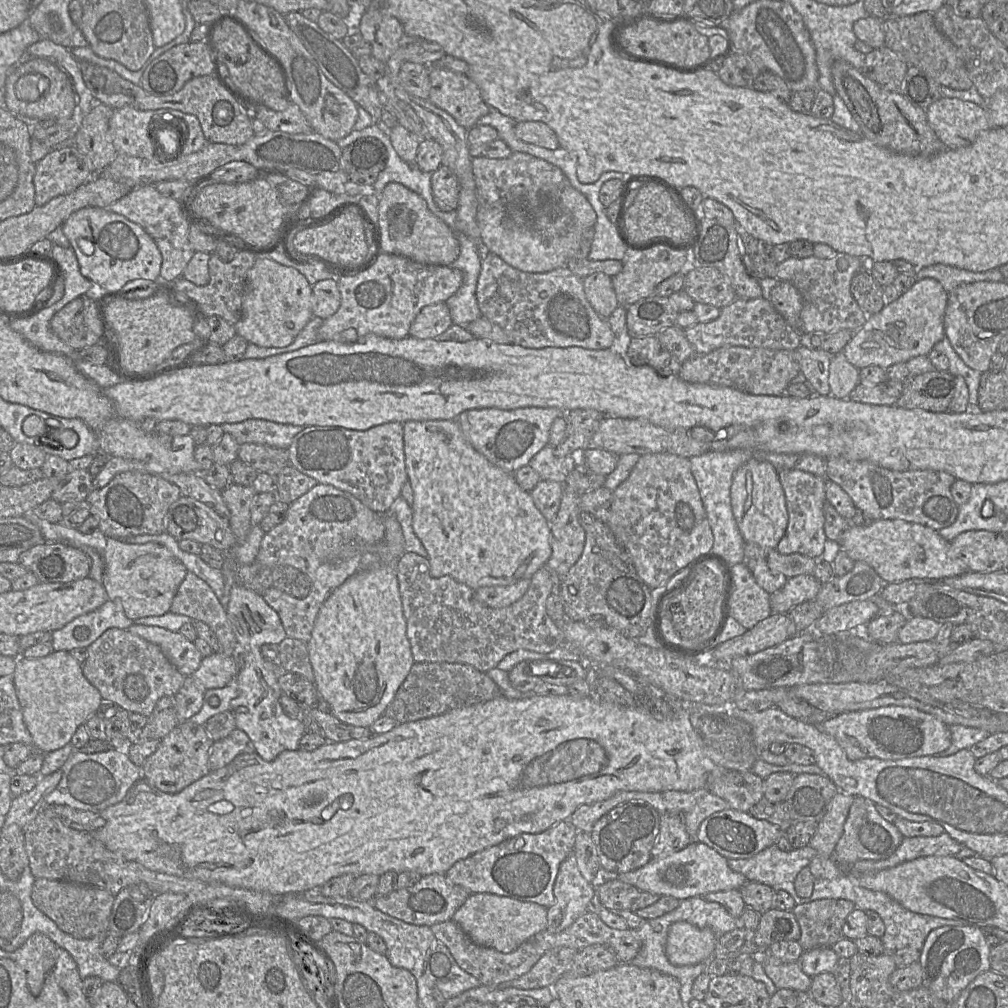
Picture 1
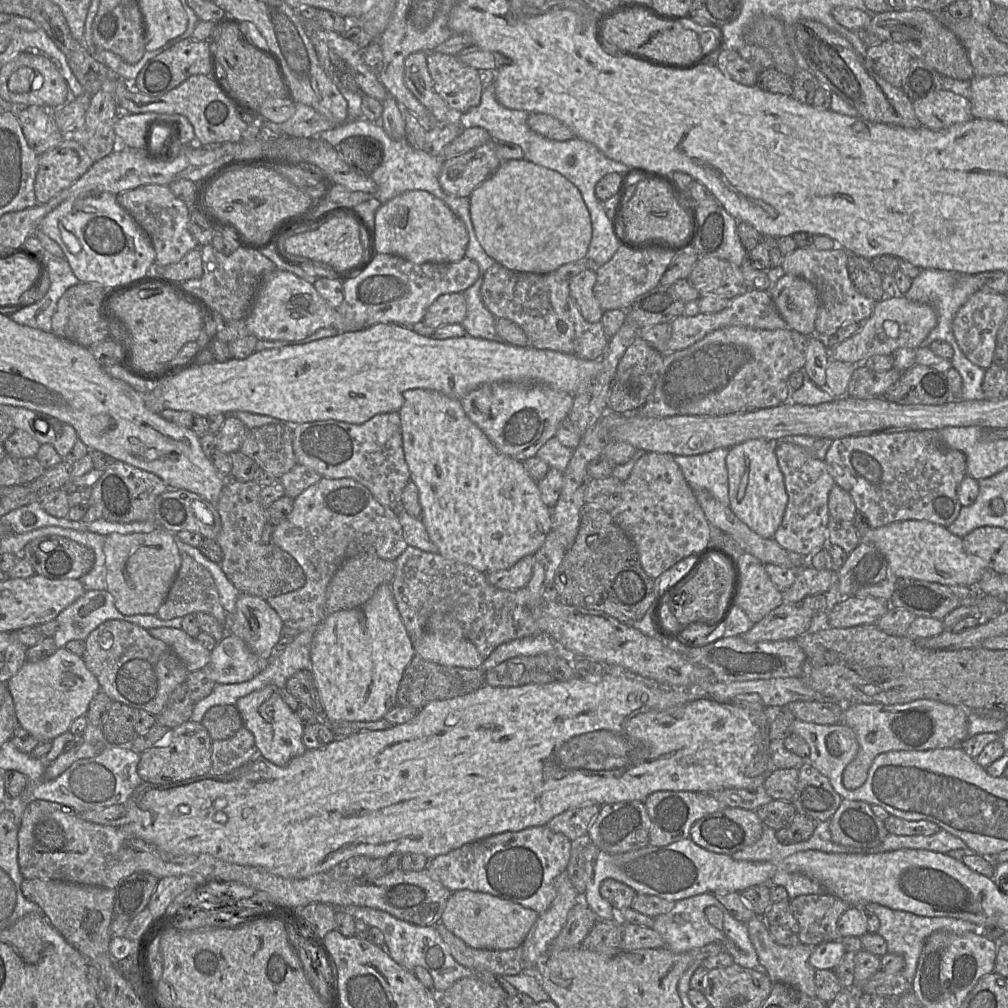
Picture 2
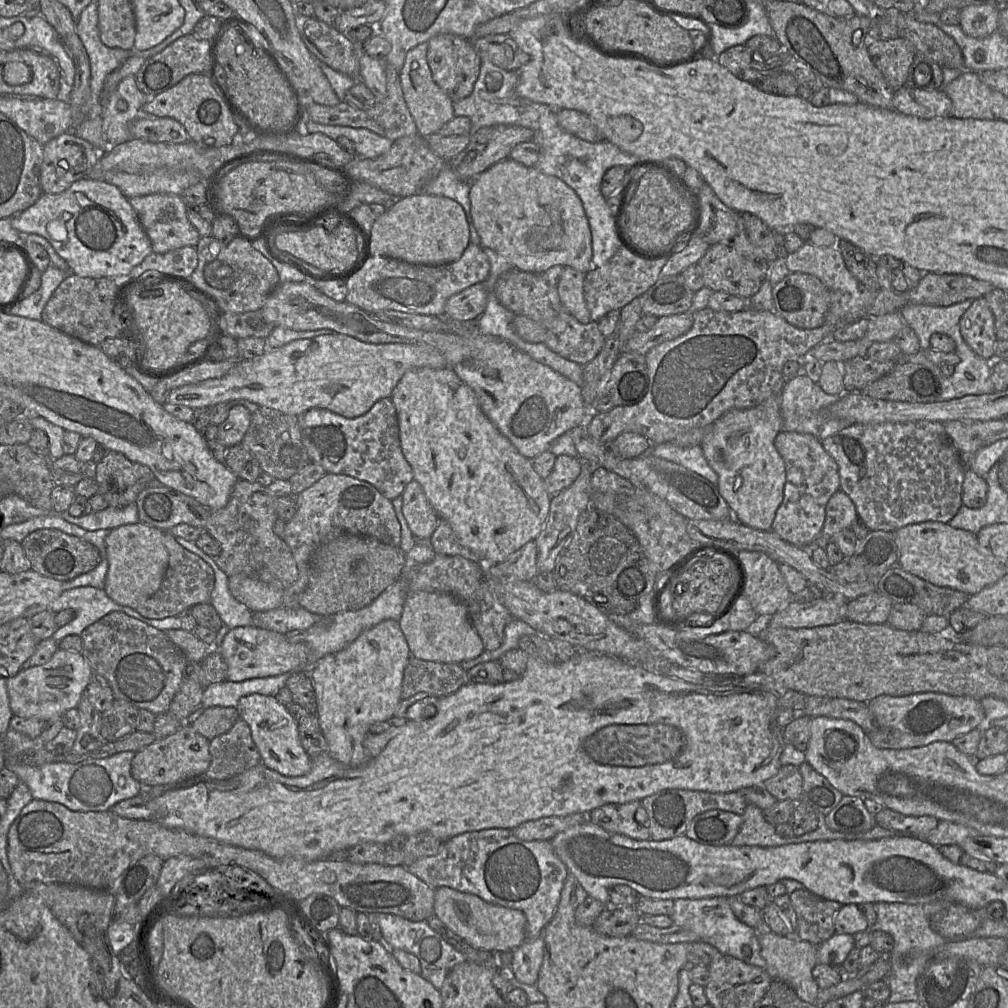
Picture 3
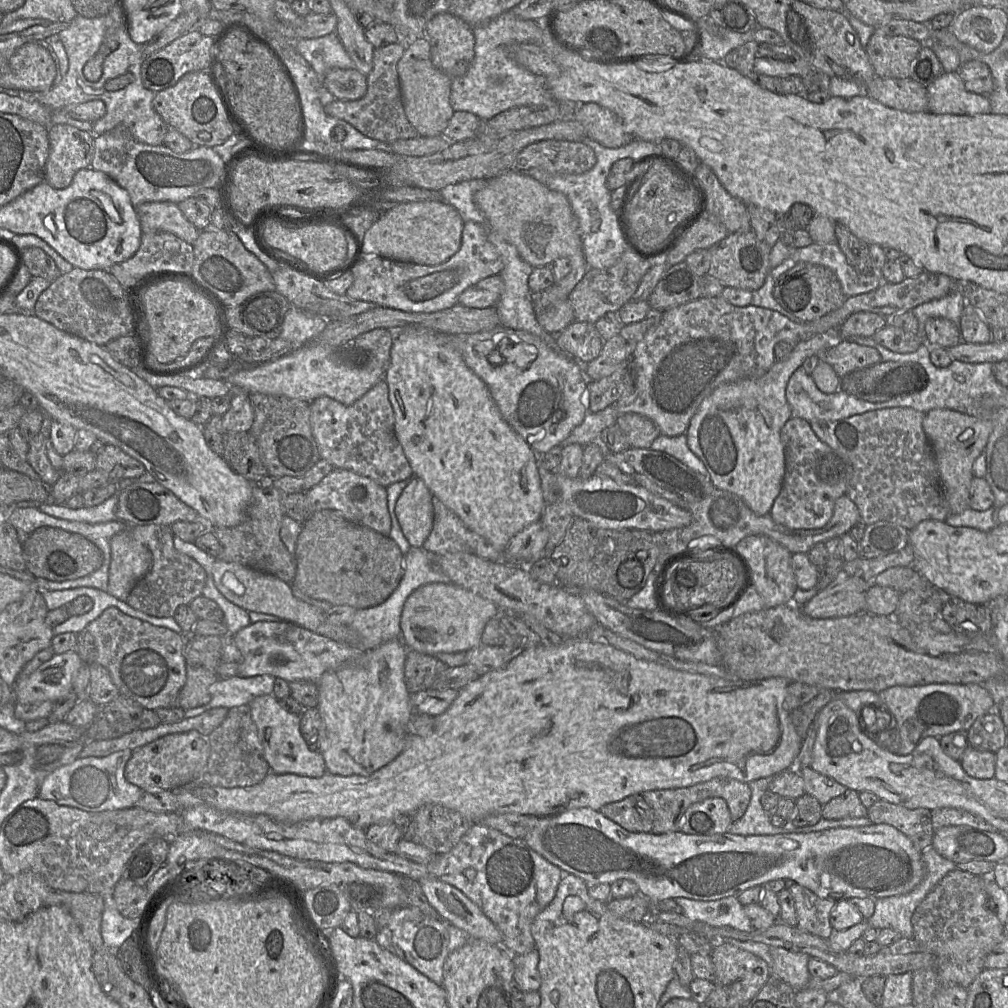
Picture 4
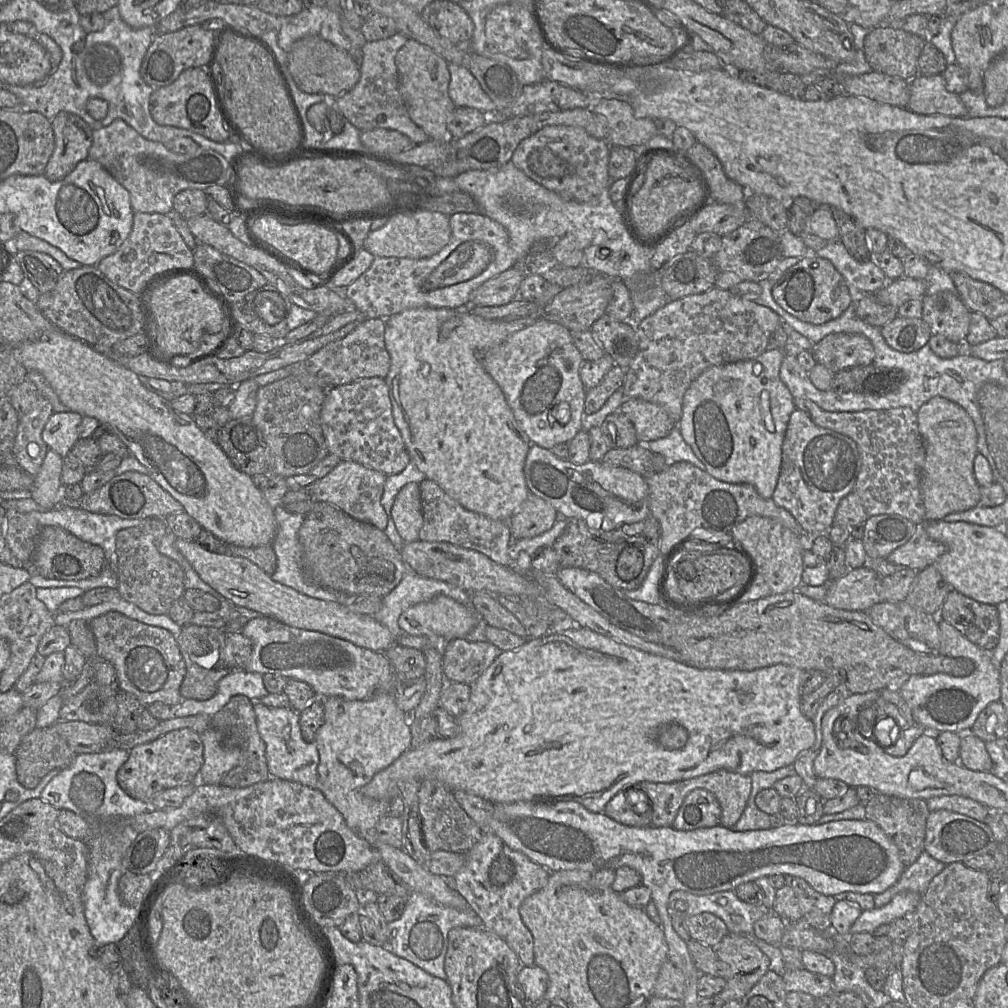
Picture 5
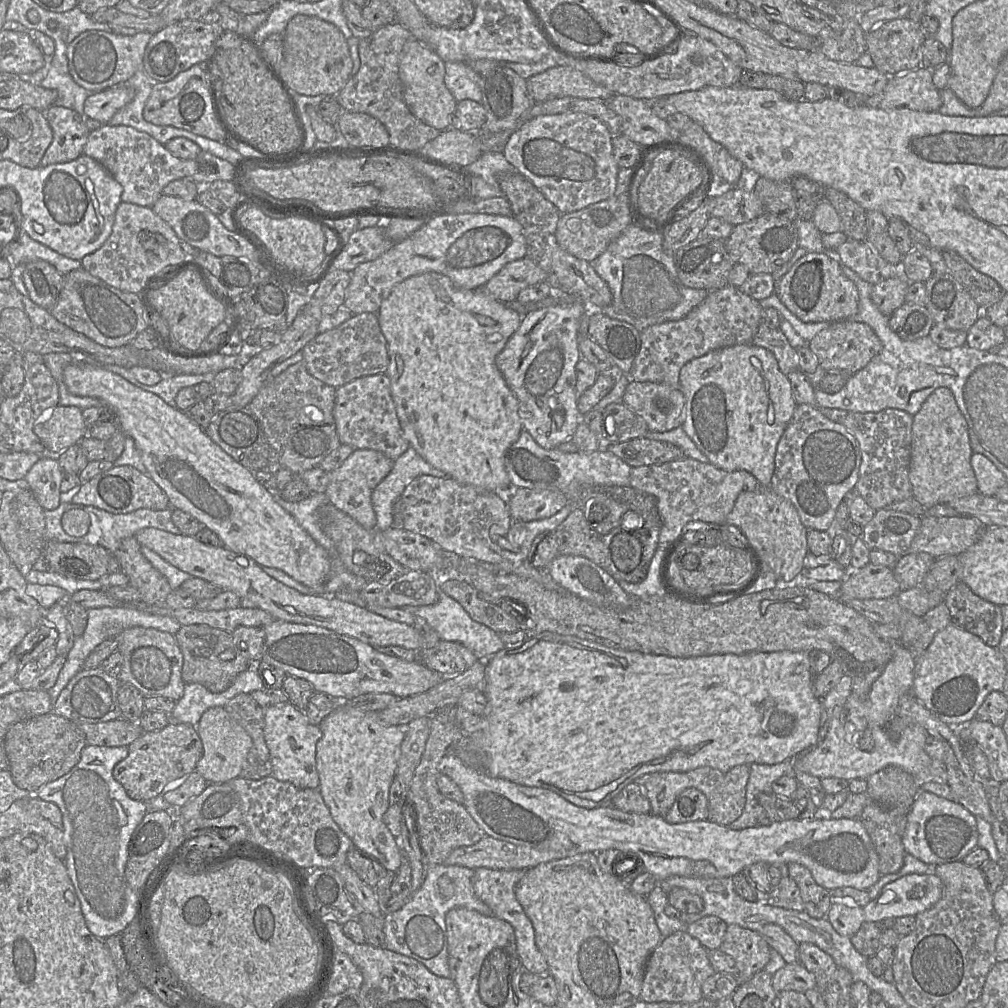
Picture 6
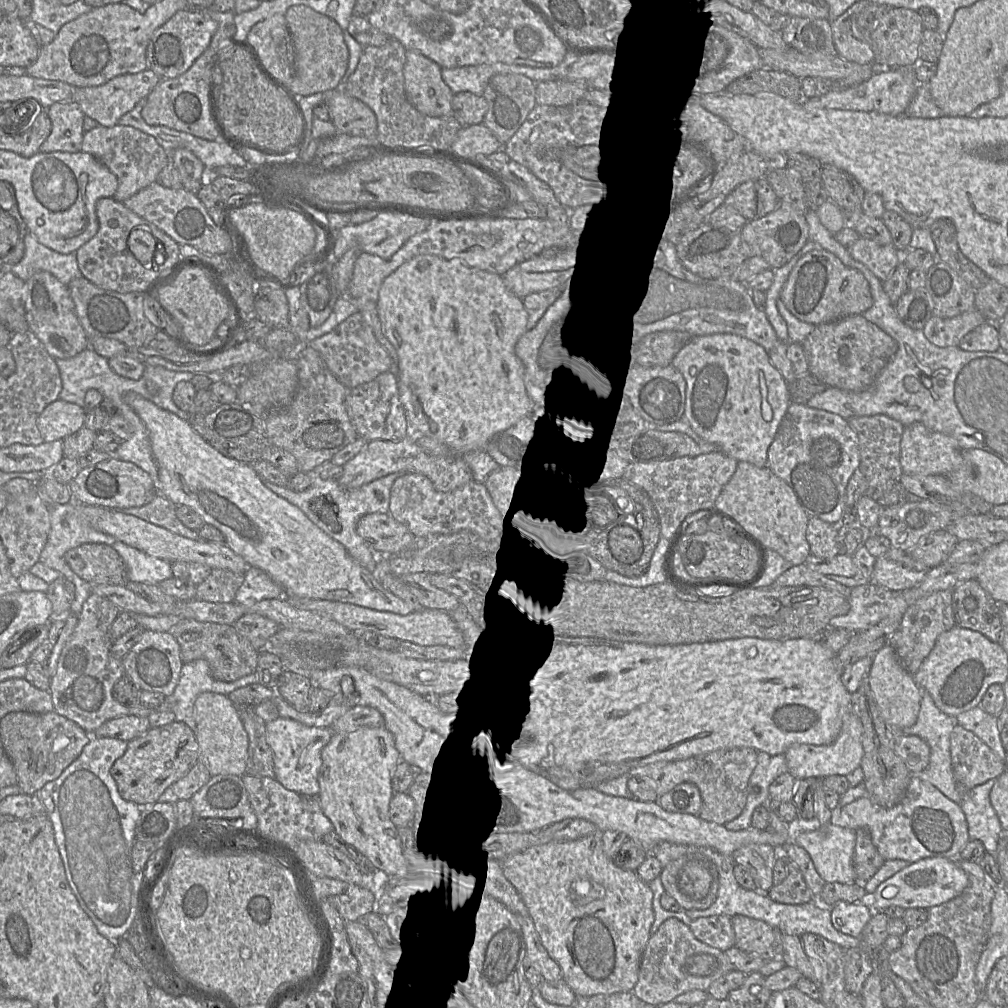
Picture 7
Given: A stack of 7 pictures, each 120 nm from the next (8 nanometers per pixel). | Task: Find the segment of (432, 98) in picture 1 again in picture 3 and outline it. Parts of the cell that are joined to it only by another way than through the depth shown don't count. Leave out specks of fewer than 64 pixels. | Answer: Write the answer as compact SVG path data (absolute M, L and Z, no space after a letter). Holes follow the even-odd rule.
M440 34L432 37L428 43L427 62L433 80L453 102L469 96L480 71L480 57L473 41L453 34Z

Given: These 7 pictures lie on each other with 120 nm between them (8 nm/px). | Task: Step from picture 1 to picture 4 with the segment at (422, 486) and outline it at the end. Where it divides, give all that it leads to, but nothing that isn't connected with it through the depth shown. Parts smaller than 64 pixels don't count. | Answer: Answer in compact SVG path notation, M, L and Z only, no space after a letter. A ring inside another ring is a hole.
M404 326L404 327L401 327L400 329L389 329L389 330L394 331L394 341L393 341L391 351L390 351L390 364L386 370L384 379L386 380L388 384L389 400L394 411L395 434L399 443L401 444L403 448L404 454L413 470L415 477L423 480L425 485L431 492L432 496L439 499L448 509L454 512L461 519L461 521L465 524L467 528L469 528L473 532L485 538L496 550L500 552L504 552L513 536L515 536L518 532L523 530L528 525L536 521L539 521L542 518L546 503L543 498L543 493L541 489L541 479L540 479L540 475L538 471L538 457L539 456L533 451L533 449L529 446L529 444L503 419L495 401L493 400L491 396L489 388L483 382L483 380L481 380L471 369L468 368L461 354L456 349L454 349L450 345L446 345L446 335L452 335L452 334L439 333L431 329L424 328L422 326Z

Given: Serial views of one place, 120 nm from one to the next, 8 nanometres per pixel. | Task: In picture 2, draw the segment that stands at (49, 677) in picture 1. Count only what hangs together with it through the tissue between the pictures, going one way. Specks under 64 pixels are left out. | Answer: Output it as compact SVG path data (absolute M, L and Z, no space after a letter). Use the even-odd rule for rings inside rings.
M57 648L49 657L37 662L25 662L7 683L19 726L38 742L52 741L69 731L71 723L85 716L89 703L100 690L97 678L88 670L82 657Z

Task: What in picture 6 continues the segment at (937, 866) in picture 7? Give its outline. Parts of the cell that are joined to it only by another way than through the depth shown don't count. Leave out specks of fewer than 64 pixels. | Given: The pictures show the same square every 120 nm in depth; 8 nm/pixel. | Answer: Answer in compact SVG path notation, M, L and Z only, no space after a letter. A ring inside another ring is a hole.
M934 873L909 874L886 884L878 896L863 907L866 922L916 916L942 897L943 884Z

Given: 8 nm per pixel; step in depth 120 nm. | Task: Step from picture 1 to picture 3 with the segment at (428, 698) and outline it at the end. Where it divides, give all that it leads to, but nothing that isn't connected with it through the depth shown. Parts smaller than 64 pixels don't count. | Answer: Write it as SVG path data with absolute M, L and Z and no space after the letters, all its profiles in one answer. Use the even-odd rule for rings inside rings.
M411 655L404 670L402 699L419 692L443 697L468 683L467 671L458 663L426 661Z

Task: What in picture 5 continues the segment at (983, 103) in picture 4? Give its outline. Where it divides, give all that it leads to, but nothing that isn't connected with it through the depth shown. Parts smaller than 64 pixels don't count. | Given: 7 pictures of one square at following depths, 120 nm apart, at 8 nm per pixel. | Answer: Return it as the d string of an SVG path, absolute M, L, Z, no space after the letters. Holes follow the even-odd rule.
M942 74L916 75L909 81L907 109L921 115L966 117L967 109L958 94L948 92Z

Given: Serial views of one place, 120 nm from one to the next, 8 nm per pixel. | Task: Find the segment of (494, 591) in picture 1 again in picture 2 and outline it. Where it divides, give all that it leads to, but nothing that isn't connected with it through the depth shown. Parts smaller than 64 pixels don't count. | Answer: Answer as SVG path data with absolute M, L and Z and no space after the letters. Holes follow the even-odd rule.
M535 554L526 555L509 569L487 574L488 582L503 590L515 591L524 588L532 578Z

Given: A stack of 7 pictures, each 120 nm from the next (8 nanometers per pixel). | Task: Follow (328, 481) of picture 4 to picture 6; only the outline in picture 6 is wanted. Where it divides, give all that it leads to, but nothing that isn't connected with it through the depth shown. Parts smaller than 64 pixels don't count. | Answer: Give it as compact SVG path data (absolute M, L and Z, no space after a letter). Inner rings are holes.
M357 449L337 468L329 473L325 494L339 510L368 530L376 530L376 515L371 503L375 487L390 473L394 461L372 449Z

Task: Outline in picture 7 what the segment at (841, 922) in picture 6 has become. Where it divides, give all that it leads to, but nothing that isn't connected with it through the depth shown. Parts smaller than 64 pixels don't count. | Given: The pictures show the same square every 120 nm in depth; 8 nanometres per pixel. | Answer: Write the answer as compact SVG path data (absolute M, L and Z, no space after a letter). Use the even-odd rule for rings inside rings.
M840 901L831 907L831 921L839 932L860 938L873 912L868 901L855 903Z

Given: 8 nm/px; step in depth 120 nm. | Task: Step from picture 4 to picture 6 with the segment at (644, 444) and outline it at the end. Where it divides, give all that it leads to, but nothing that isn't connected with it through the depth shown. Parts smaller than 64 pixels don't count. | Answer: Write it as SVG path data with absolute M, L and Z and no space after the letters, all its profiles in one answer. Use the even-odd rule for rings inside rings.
M630 380L622 402L645 420L650 432L670 431L682 426L686 418L686 399L680 388L674 389L664 384Z

